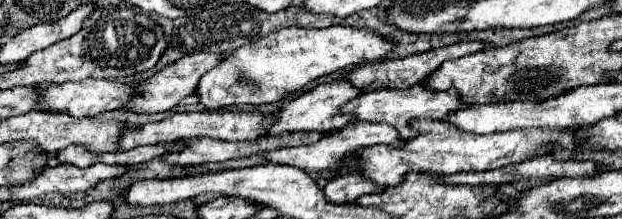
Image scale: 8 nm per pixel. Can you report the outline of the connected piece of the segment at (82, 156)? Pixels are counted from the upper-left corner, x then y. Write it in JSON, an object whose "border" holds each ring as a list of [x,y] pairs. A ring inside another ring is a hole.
{"border":[[[70,146],[70,148],[66,148],[66,150],[56,152],[56,160],[58,160],[60,164],[74,164],[74,166],[84,168],[84,166],[92,166],[92,164],[100,162],[102,158],[100,158],[98,154],[90,154],[90,152],[82,150],[82,148]]]}

